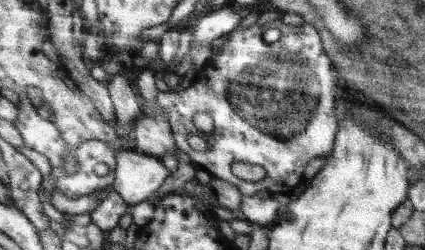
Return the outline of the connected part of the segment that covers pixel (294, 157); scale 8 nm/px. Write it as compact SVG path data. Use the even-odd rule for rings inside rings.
M276 19L268 23L262 22L261 24L258 24L257 22L255 25L248 26L244 29L231 30L226 34L224 43L220 46L220 48L218 48L218 52L216 52L216 54L212 54L208 62L204 64L201 71L188 83L186 88L177 92L158 89L158 94L153 102L147 102L147 100L144 99L143 111L149 116L156 116L160 114L160 112L166 112L177 147L182 150L182 152L186 152L193 162L208 171L210 175L217 176L218 178L233 184L243 194L243 196L254 196L257 192L268 190L268 192L275 197L286 198L296 185L303 183L305 166L312 159L328 157L332 152L338 125L337 118L335 117L335 104L337 103L338 86L339 76L336 72L336 67L332 60L325 54L324 48L322 47L321 34L315 29L315 26L308 23L304 23L302 25L287 25L283 23L281 19ZM268 28L278 28L278 30L280 30L281 36L278 41L266 42L266 40L264 40L262 36L264 36L264 32L266 32ZM196 112L207 112L213 118L214 129L211 132L201 132L194 126L192 118L194 118L194 114L196 114ZM190 134L206 140L211 148L205 152L192 149L190 145L188 145L188 136L190 136ZM238 161L263 166L264 170L267 172L266 177L256 182L248 182L236 177L230 168L232 168L232 162Z

